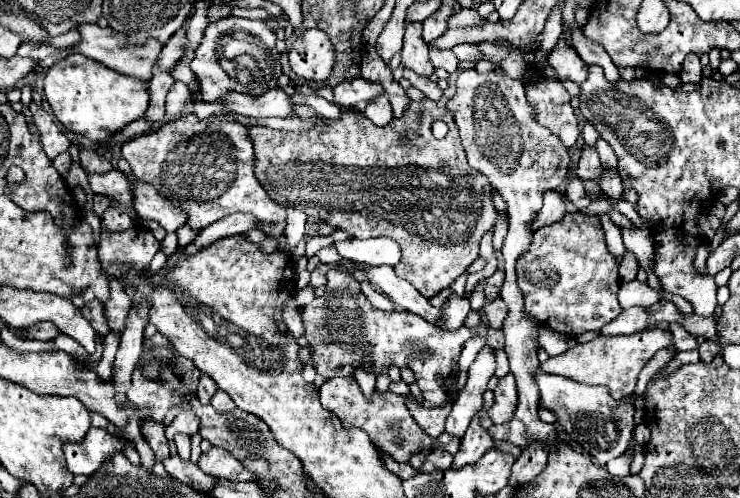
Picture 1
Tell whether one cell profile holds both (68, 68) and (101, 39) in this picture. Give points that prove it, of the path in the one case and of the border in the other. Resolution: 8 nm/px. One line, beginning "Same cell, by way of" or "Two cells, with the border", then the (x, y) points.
Two cells, with the border (68, 55), (71, 53), (82, 53), (84, 56), (101, 62), (104, 66), (116, 72), (149, 81)

